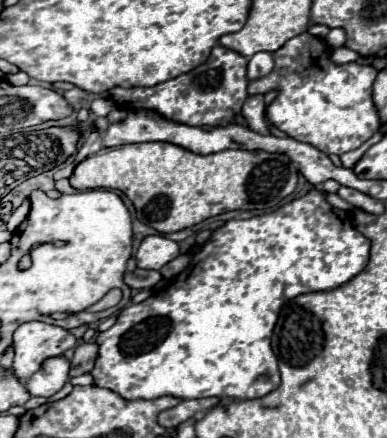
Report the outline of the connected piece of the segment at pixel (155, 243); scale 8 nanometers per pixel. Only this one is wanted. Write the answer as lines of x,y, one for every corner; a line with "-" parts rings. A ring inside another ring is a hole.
147,235
135,255
137,267
141,269
161,269
179,255
179,245
165,235

